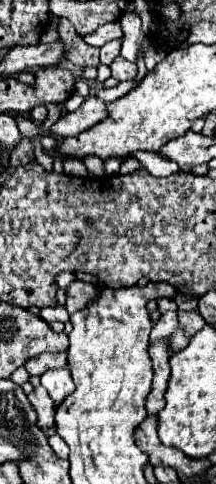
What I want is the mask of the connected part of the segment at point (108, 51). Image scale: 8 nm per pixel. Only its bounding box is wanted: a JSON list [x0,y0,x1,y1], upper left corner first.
[100,39,122,65]

